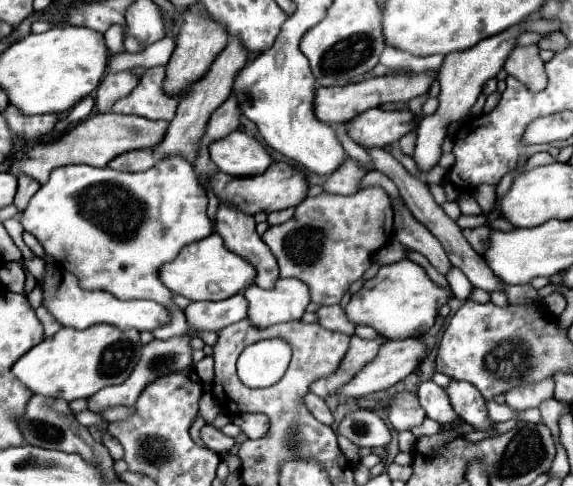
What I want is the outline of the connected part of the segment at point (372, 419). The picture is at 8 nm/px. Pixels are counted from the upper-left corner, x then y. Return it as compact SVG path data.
M357 409L339 423L339 433L359 447L387 447L391 431L385 421L369 409Z

